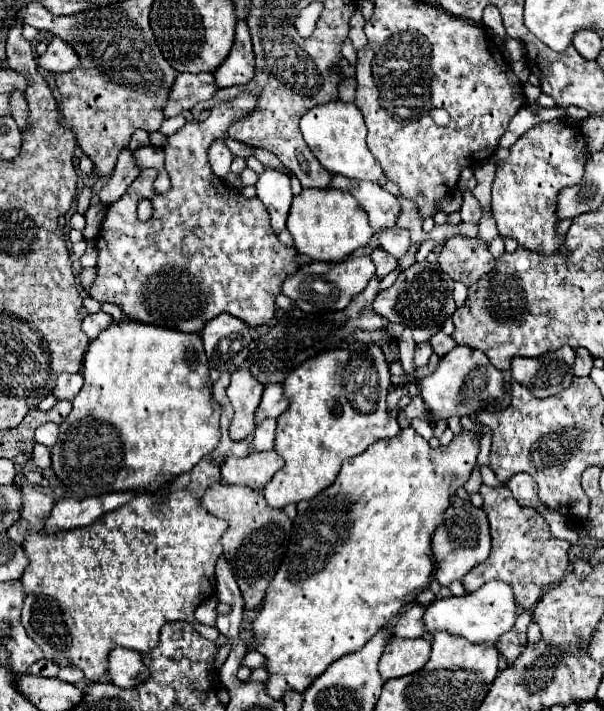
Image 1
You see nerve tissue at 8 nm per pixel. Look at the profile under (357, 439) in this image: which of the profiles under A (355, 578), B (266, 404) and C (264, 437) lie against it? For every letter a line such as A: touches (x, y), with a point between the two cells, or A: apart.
A: touches (343, 463)
B: touches (286, 399)
C: touches (275, 434)

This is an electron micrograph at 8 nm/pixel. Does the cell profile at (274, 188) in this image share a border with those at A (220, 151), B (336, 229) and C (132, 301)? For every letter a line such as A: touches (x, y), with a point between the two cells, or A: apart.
A: apart
B: touches (288, 212)
C: touches (268, 214)

